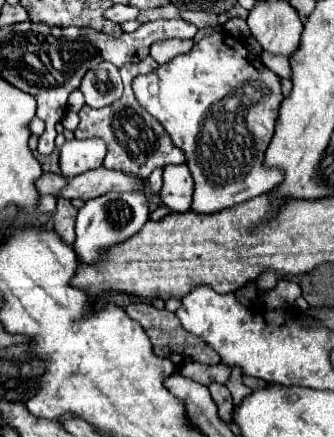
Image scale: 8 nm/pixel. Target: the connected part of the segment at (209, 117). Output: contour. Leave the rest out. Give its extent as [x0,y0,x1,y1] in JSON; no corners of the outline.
[132,33,284,213]

